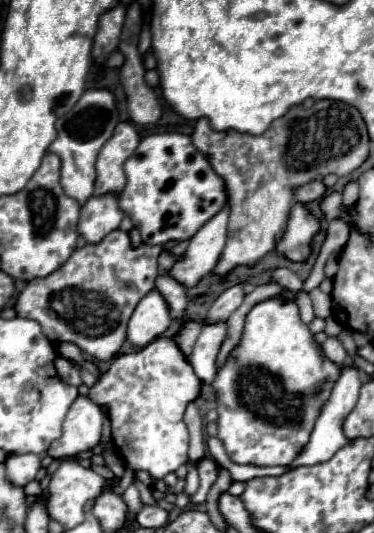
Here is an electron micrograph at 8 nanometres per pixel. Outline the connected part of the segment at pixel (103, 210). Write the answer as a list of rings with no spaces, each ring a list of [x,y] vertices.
[[[105,193],[99,197],[91,197],[81,207],[77,231],[89,243],[97,243],[101,241],[101,237],[115,231],[121,219],[123,219],[123,211],[119,207],[119,197],[115,193]]]

